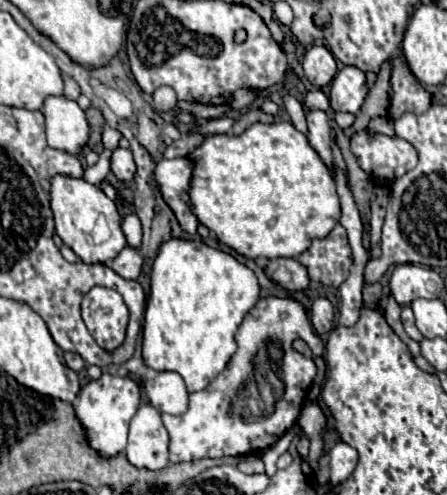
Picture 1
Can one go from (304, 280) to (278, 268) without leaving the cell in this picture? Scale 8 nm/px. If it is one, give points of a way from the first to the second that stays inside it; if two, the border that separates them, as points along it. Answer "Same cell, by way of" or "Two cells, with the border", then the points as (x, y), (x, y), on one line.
Same cell, by way of (285, 283)

